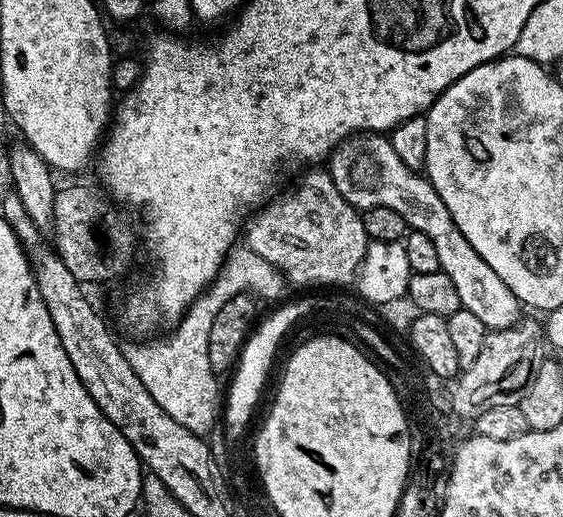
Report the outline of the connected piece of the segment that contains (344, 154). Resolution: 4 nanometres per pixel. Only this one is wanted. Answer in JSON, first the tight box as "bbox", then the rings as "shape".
{"bbox":[328,131,520,330],"shape":[[[365,131],[350,136],[330,153],[328,171],[332,182],[336,182],[336,190],[344,194],[353,208],[365,210],[388,206],[388,210],[396,210],[396,214],[404,218],[407,229],[428,234],[436,246],[436,255],[440,257],[441,272],[452,278],[462,307],[472,310],[487,330],[511,328],[518,323],[520,301],[508,286],[504,286],[504,282],[500,282],[496,270],[492,270],[476,250],[472,250],[472,242],[460,234],[456,222],[452,222],[452,214],[448,214],[448,206],[444,206],[440,194],[436,194],[425,175],[400,162],[396,150],[392,150],[389,135]]]}

